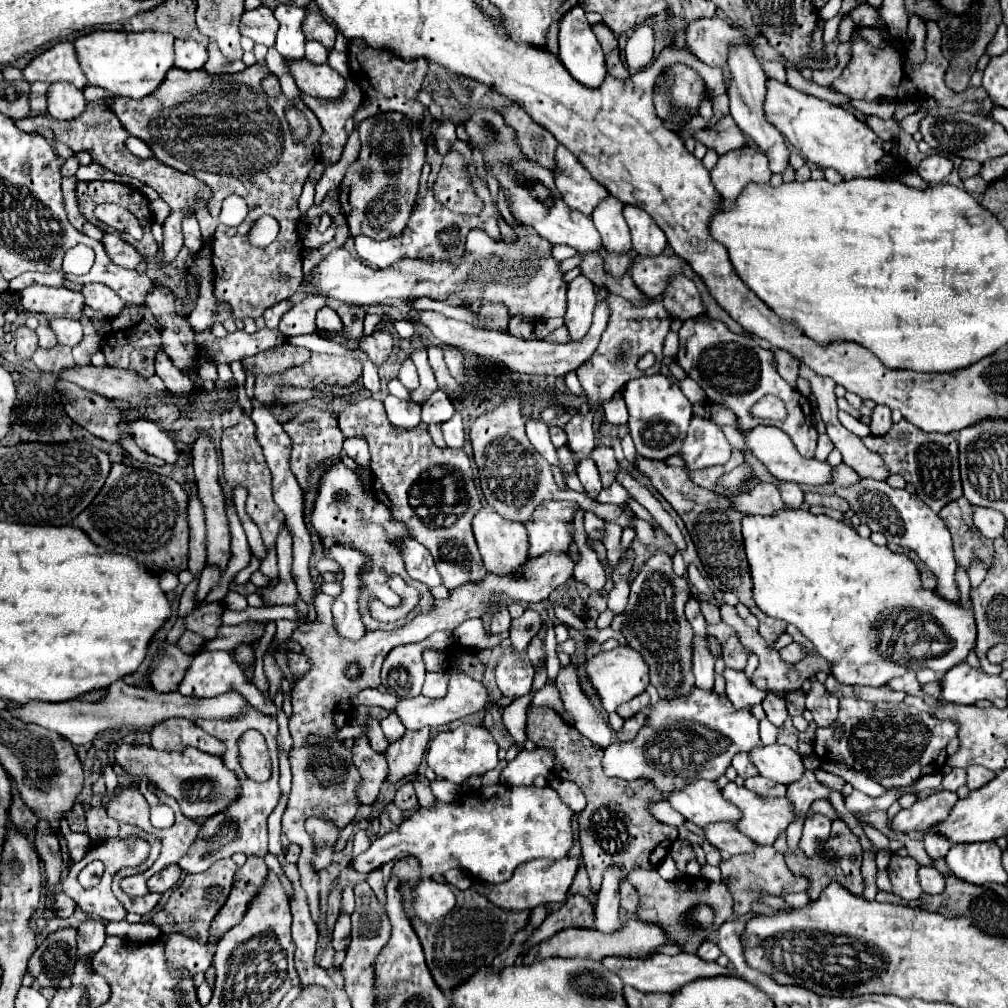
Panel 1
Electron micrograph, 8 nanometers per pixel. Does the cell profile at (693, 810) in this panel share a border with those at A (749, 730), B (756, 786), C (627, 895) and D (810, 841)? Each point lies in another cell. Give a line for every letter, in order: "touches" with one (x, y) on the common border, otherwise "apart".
A: touches (689, 784)
B: apart
C: apart
D: apart

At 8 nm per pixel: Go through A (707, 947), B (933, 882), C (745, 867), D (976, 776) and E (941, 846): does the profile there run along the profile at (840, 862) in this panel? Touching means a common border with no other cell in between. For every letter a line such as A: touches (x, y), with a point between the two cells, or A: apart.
A: apart
B: apart
C: touches (796, 874)
D: apart
E: apart

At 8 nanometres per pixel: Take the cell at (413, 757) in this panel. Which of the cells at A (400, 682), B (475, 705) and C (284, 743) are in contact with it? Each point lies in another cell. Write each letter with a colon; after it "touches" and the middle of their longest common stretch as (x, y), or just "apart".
A: apart
B: touches (421, 727)
C: apart

